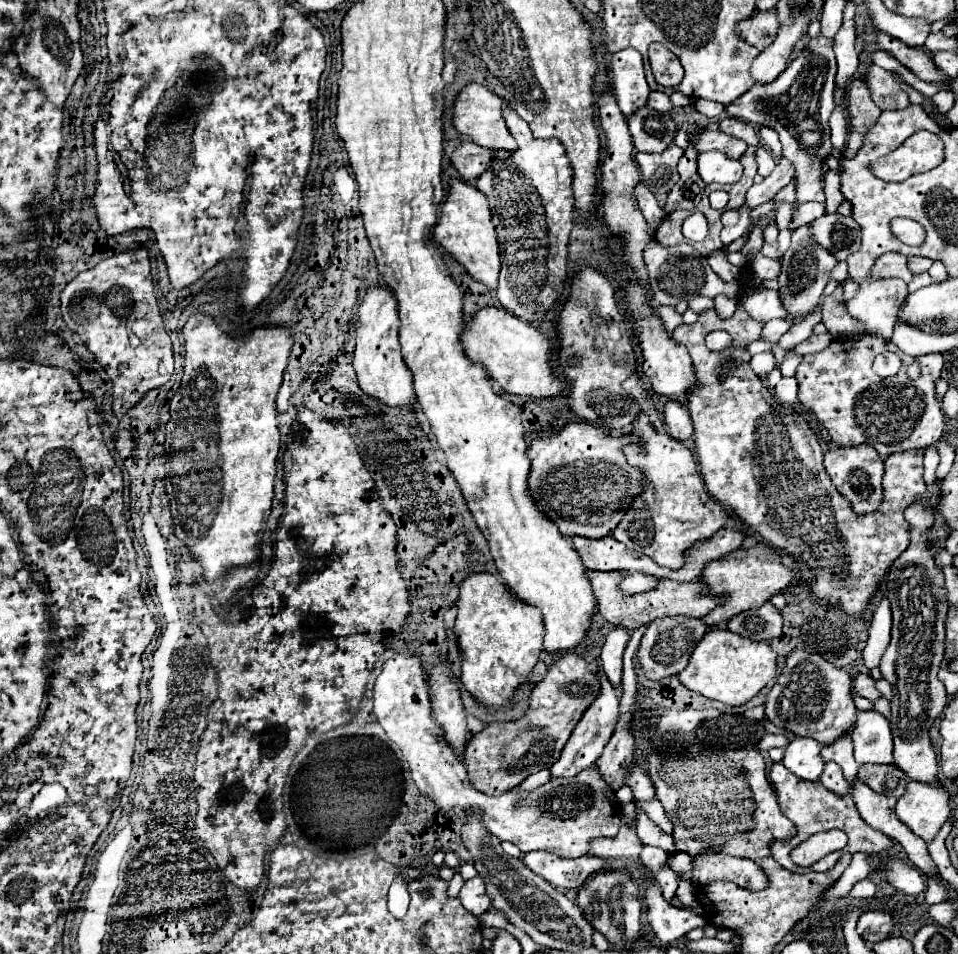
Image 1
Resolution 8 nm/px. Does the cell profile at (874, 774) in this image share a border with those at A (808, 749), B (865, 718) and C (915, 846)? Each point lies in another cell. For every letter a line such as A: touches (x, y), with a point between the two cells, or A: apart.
A: apart
B: touches (876, 763)
C: touches (874, 790)

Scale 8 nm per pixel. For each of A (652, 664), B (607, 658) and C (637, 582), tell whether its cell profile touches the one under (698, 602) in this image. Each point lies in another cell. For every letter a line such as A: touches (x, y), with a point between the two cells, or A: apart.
A: touches (674, 615)
B: touches (622, 627)
C: touches (638, 592)

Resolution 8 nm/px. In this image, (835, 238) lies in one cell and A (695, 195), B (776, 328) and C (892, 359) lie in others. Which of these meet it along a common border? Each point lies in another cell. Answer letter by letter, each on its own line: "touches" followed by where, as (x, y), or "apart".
A: apart
B: apart
C: apart

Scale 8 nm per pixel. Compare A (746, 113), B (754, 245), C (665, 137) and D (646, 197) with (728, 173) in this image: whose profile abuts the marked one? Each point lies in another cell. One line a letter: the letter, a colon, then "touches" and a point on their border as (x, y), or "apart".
A: apart
B: apart
C: apart
D: apart

